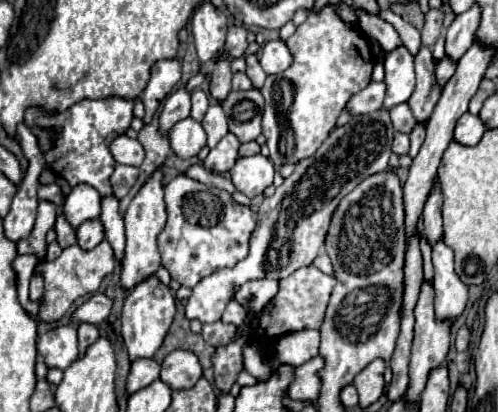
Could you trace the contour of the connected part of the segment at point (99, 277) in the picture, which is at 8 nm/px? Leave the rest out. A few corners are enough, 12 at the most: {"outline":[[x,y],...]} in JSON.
{"outline":[[109,241],[41,261],[39,317],[57,321],[113,273]]}

